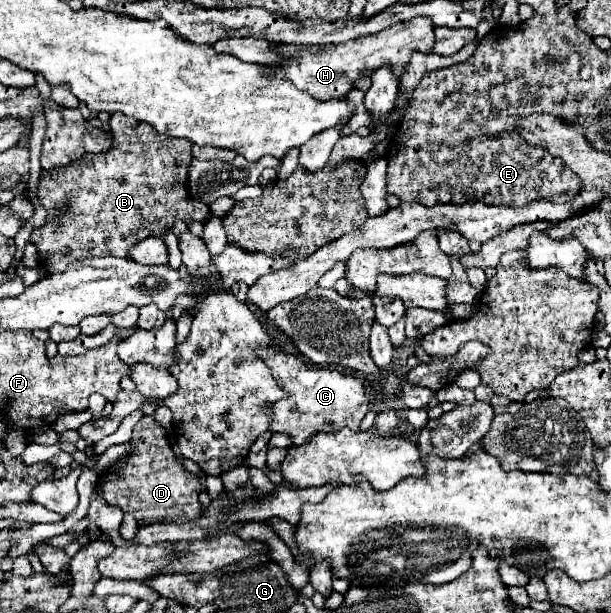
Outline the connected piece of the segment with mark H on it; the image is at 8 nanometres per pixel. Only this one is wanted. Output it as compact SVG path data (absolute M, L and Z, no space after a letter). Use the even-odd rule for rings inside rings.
M415 16L409 22L395 24L377 34L365 34L365 36L359 36L359 38L343 42L343 44L323 46L317 52L303 50L297 58L287 58L281 64L283 78L287 78L295 86L299 86L299 90L309 92L313 98L319 98L319 100L341 98L355 88L355 82L359 78L371 76L373 70L377 70L379 66L389 64L395 70L395 76L401 78L413 52L429 54L433 50L433 44L435 44L433 30L435 30L435 26L429 18Z

